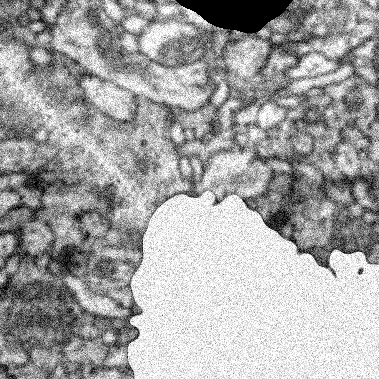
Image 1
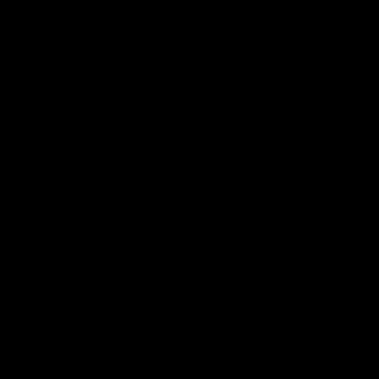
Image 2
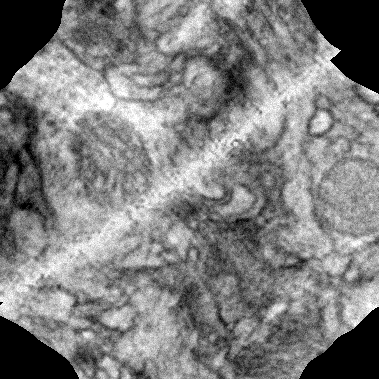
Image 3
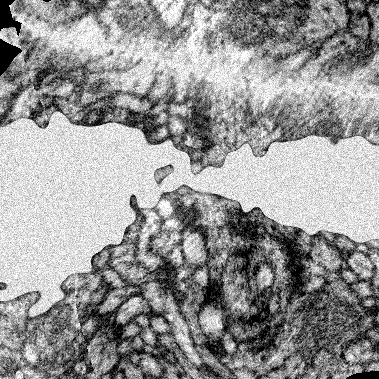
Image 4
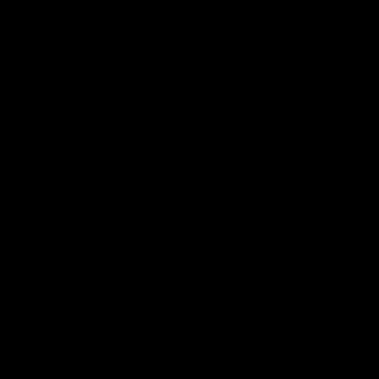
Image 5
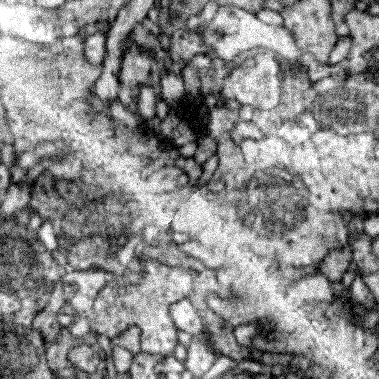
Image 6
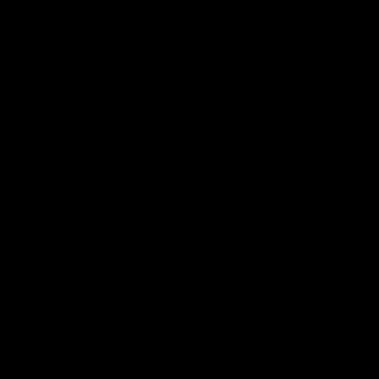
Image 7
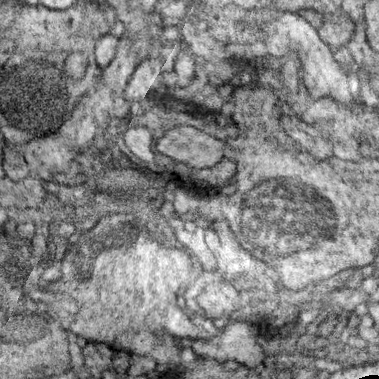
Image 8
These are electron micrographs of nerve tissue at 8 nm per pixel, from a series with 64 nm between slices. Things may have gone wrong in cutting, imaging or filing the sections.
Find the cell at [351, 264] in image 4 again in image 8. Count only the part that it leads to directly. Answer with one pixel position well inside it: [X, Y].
[378, 312]

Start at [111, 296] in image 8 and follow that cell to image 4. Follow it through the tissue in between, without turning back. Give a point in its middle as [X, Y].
[68, 334]

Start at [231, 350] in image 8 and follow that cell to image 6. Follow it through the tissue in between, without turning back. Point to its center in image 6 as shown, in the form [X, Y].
[243, 334]

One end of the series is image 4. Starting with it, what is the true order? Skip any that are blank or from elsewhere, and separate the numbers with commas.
4, 1, 6, 3, 8

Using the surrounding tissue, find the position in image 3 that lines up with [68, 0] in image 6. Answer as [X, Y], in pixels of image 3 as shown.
[373, 106]

